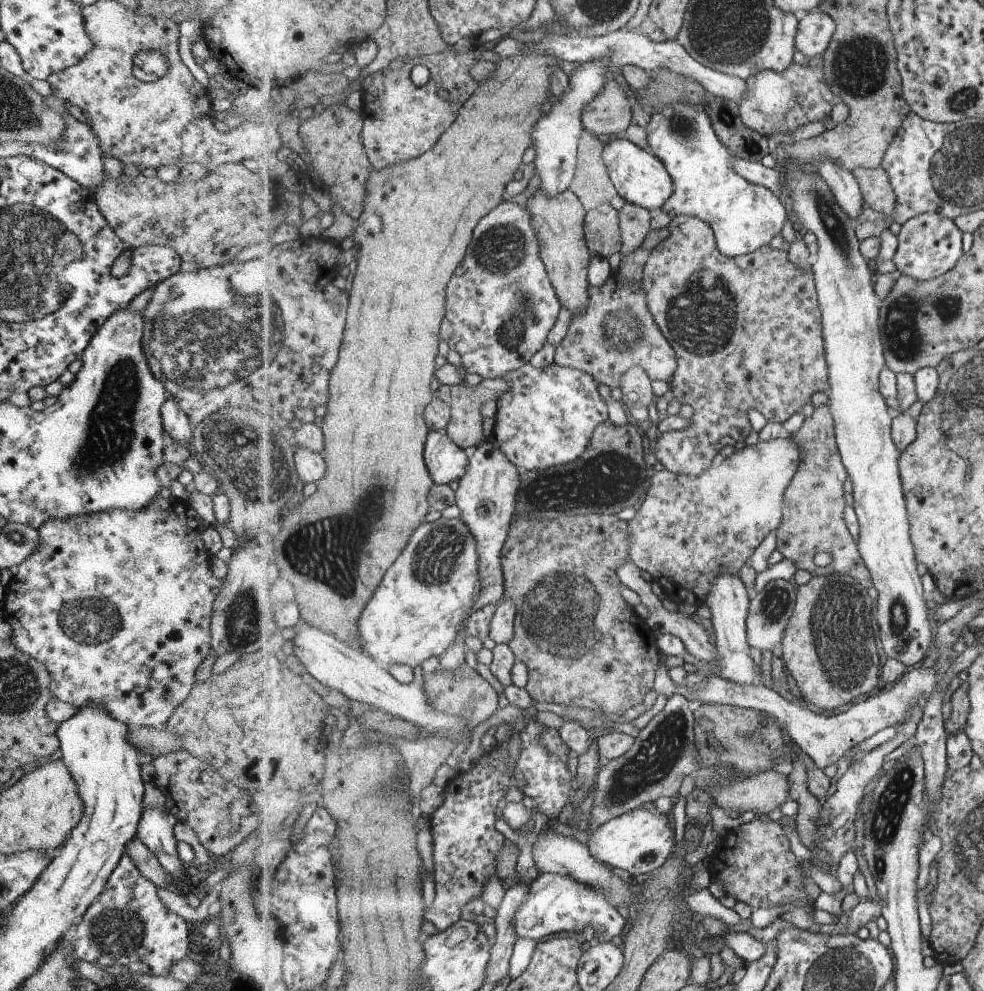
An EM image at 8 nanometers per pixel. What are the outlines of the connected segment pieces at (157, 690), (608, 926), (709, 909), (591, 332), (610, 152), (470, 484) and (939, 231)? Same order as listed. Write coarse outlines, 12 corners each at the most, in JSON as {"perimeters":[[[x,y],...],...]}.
{"perimeters":[[[187,501],[47,519],[1,618],[51,696],[164,726],[210,652]],[[566,874],[533,881],[513,924],[538,943],[625,930],[614,898]],[[707,888],[689,894],[690,912],[712,916],[727,926],[743,919],[722,906]],[[643,282],[589,287],[555,362],[609,389],[644,368],[670,382],[678,356]],[[631,140],[605,142],[602,158],[617,194],[657,213],[673,177]],[[493,441],[478,444],[456,505],[478,542],[482,595],[505,599],[502,552],[521,470]],[[928,212],[901,226],[893,262],[928,281],[964,255],[952,217]]]}

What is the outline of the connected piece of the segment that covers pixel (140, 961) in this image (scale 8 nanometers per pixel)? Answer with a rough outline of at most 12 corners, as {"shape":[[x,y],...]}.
{"shape":[[123,853],[62,936],[75,958],[167,975],[185,921]]}

